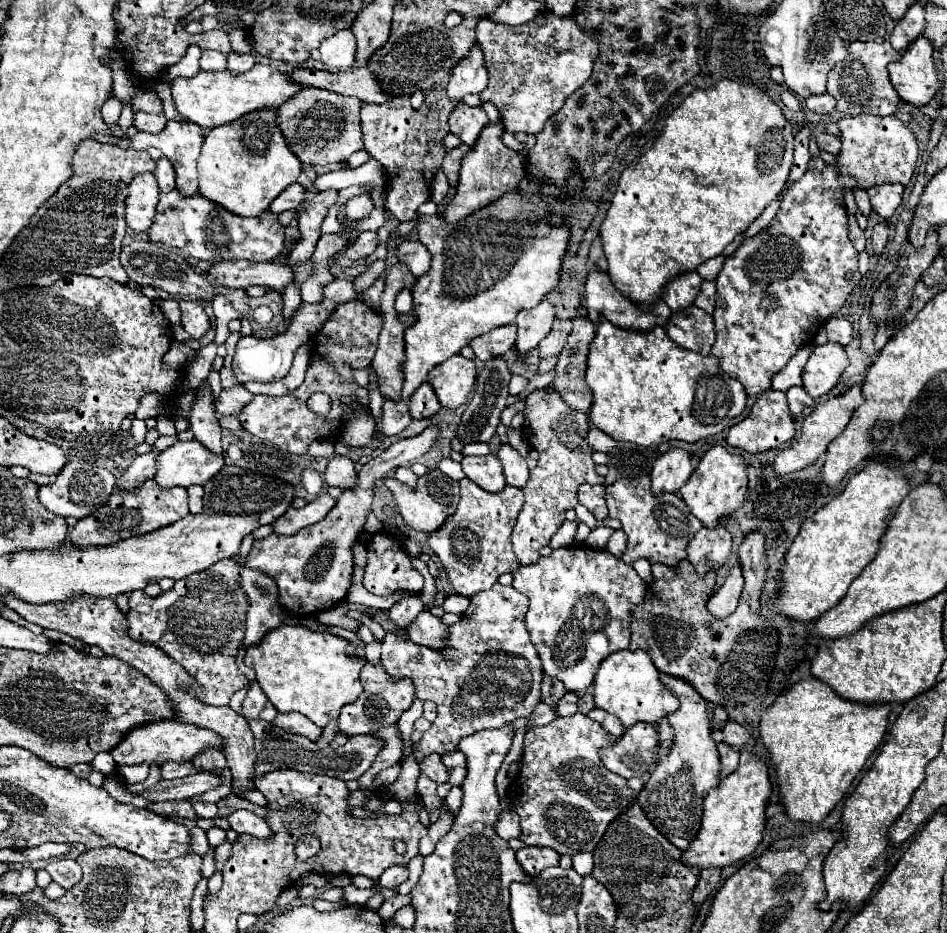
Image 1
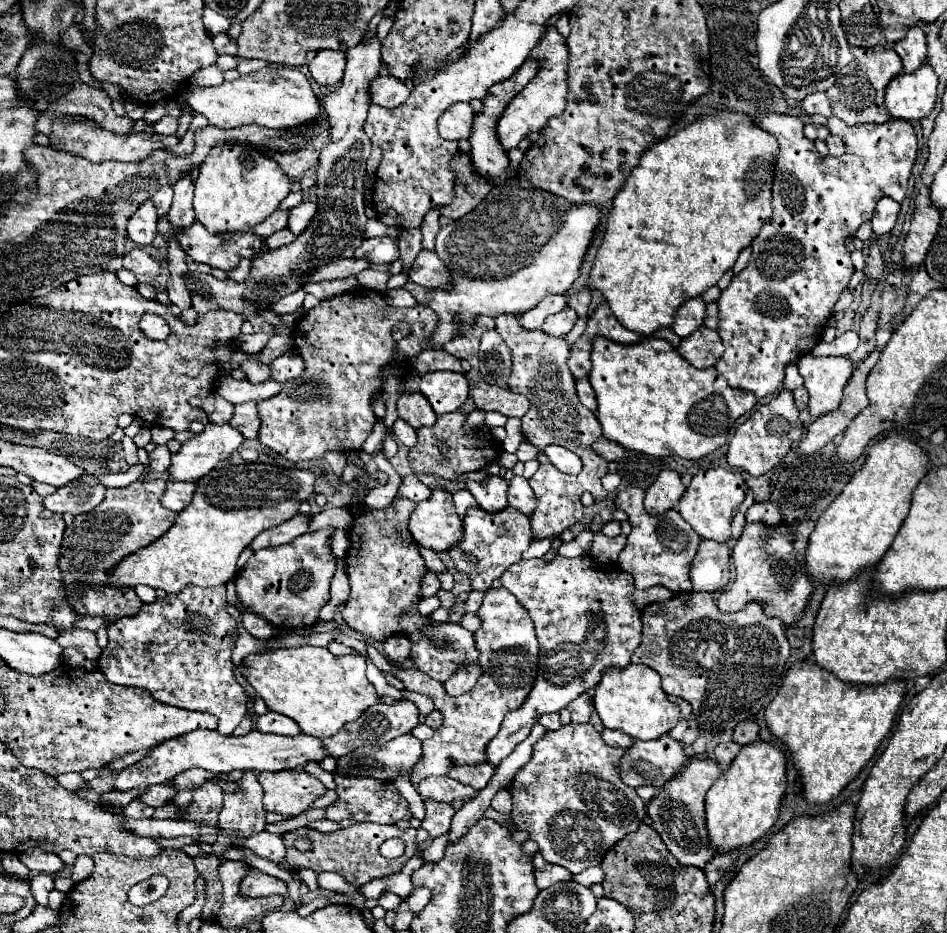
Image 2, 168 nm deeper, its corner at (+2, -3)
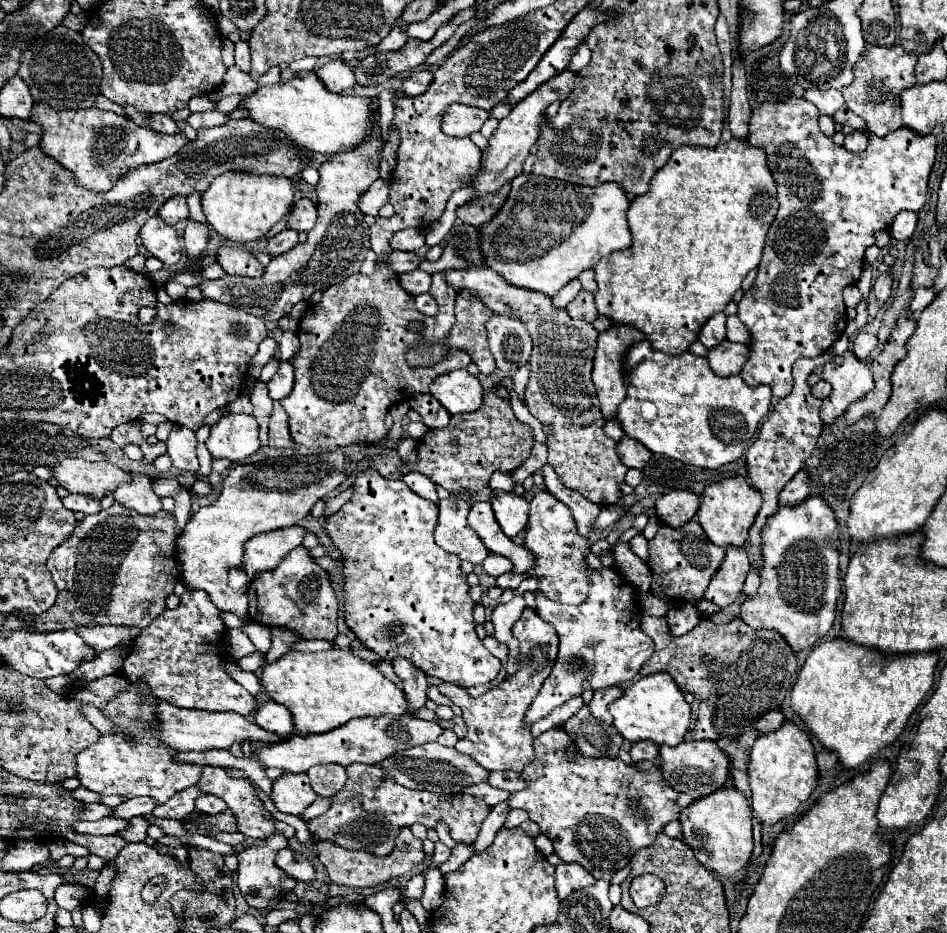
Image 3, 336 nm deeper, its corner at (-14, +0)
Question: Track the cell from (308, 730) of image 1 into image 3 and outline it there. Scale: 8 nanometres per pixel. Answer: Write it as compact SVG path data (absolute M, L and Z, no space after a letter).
M268 700L268 702L264 702L264 704L260 704L256 708L254 720L256 720L256 724L260 728L264 728L268 732L274 732L274 734L282 734L284 736L284 734L292 734L294 732L292 714L284 706L280 706L280 704L272 702L272 700Z

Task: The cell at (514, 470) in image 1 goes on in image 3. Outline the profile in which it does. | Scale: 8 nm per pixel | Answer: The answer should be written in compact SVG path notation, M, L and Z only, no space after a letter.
M536 492L530 500L530 520L526 528L524 548L534 554L536 564L528 570L528 576L540 578L536 592L560 604L582 604L588 598L588 564L586 554L590 552L590 540L582 538L576 530L570 508L558 502L548 492Z

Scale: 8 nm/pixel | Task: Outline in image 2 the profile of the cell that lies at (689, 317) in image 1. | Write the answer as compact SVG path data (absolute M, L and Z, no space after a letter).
M702 325L692 335L688 335L688 339L680 341L678 351L694 367L706 369L712 367L722 357L724 345L718 331L712 331Z

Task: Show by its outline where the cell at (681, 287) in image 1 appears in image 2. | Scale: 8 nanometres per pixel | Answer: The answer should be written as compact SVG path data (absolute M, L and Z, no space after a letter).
M692 297L678 307L678 311L674 315L672 331L678 337L688 337L694 329L700 327L702 319L704 319L704 301L702 301L702 297Z

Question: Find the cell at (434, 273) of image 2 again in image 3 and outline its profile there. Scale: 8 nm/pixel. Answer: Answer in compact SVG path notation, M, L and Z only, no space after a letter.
M492 268L446 270L446 280L456 292L470 290L492 312L516 314L526 324L534 338L534 350L528 360L532 372L524 398L530 414L554 428L554 434L548 436L548 464L556 470L564 486L580 492L590 502L602 506L618 504L618 486L624 482L628 468L624 468L616 456L616 442L612 442L602 430L604 420L590 378L598 340L594 326L584 320L572 320L566 308L554 308L550 296L508 284Z

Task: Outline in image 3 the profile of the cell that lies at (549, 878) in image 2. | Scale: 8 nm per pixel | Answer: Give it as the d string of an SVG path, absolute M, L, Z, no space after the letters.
M562 862L560 866L556 866L556 890L558 890L560 900L564 900L574 890L592 886L594 882L596 880L590 876L590 872L586 872L578 864L564 864Z

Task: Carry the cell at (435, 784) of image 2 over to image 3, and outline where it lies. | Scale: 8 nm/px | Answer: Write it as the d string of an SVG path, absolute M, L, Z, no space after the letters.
M482 782L482 784L476 784L476 786L468 786L464 790L464 794L472 794L476 798L482 798L484 802L488 802L490 806L496 806L498 802L504 802L510 798L510 792L504 792L500 788L494 788L490 786L488 782Z

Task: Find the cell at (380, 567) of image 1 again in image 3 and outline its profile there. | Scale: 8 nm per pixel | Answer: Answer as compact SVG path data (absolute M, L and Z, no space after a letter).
M374 470L356 476L350 500L330 516L324 526L342 560L344 620L356 638L378 654L378 662L392 664L402 656L426 676L434 676L442 682L462 688L488 684L496 678L502 664L476 636L476 620L472 618L476 602L470 598L470 584L460 570L460 558L448 554L434 542L436 516L438 506L420 498L402 480L382 478Z

